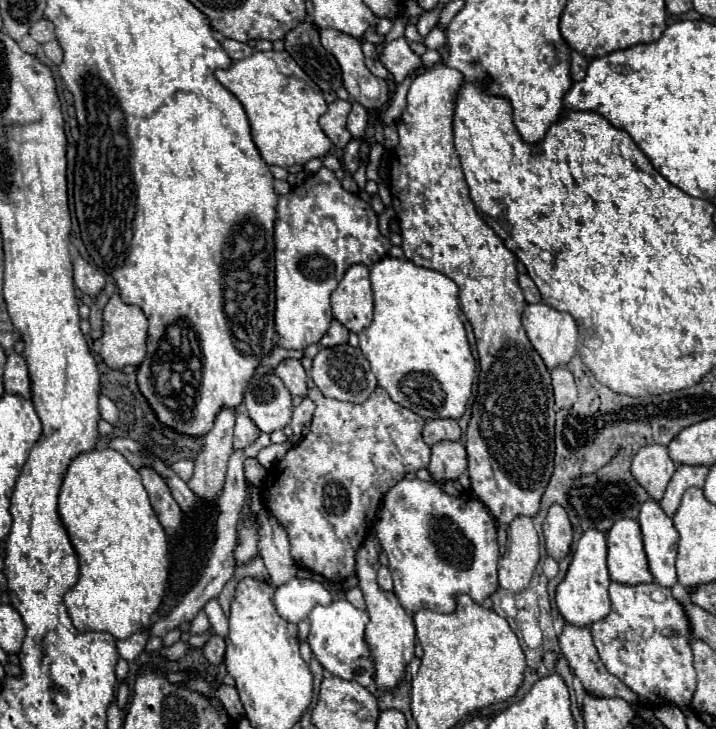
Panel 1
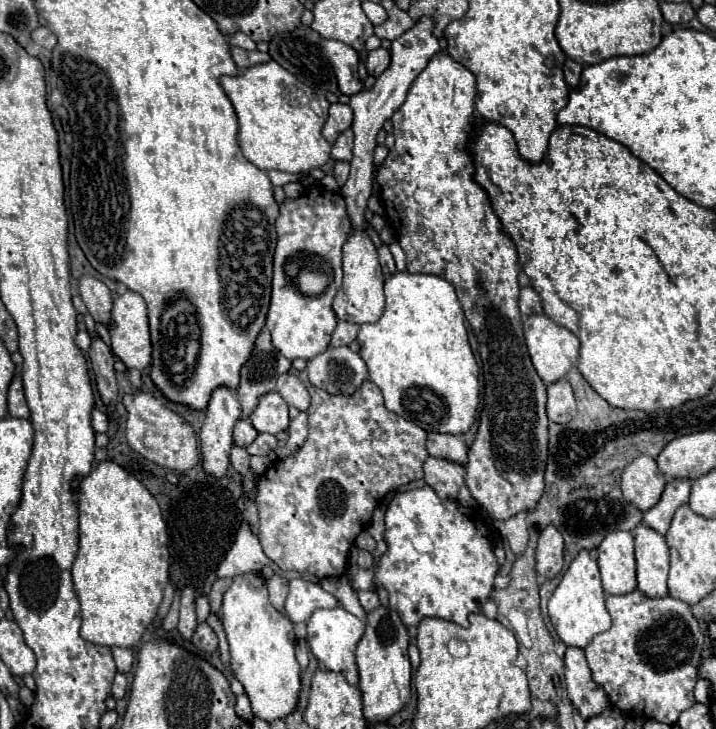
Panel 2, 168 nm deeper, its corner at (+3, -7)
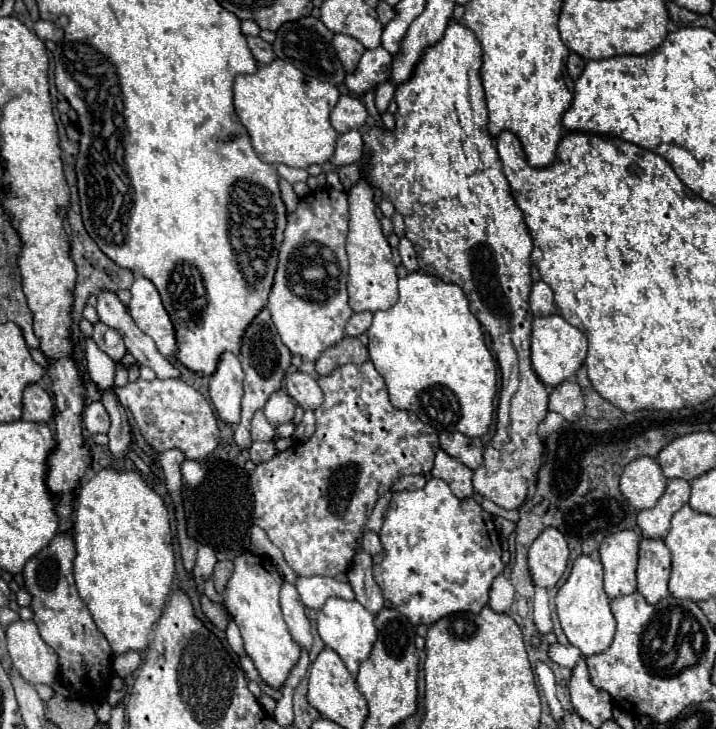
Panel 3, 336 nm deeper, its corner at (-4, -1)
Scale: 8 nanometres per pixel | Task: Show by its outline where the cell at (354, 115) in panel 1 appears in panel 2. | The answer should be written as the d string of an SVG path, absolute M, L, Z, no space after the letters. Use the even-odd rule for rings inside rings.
M347 129L335 141L333 151L331 151L331 159L333 161L351 161L351 149L353 149L353 131Z

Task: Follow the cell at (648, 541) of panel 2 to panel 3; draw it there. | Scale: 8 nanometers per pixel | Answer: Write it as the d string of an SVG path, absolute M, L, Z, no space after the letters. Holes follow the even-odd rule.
M642 537L640 541L640 561L638 561L638 591L648 603L656 603L670 595L670 549L662 539Z

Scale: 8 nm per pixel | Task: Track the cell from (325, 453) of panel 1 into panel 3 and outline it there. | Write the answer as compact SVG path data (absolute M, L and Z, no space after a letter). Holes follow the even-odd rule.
M370 361L362 363L362 365L344 365L338 367L334 373L318 377L318 385L324 393L324 403L314 411L316 415L316 431L314 435L306 441L306 443L298 443L288 447L286 451L278 453L276 457L272 457L266 463L256 465L254 473L250 475L250 483L252 483L252 493L254 493L254 523L258 527L262 527L268 535L268 539L284 553L286 563L296 571L296 575L328 575L328 577L340 577L348 571L352 557L354 557L354 549L356 549L356 539L360 537L360 531L364 527L364 523L368 521L368 515L372 513L376 501L390 491L390 487L394 485L394 481L398 481L404 475L428 475L432 471L434 465L434 453L438 451L438 435L432 429L432 425L422 423L414 413L404 411L404 409L396 409L390 399L388 399L388 389L384 385L384 379L378 375L378 371L374 369L374 365Z

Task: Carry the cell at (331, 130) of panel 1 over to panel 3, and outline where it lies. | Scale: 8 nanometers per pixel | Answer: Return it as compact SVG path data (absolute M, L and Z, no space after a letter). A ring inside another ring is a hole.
M342 95L330 113L330 123L338 133L360 129L366 123L366 119L368 119L368 113L364 103L348 95Z

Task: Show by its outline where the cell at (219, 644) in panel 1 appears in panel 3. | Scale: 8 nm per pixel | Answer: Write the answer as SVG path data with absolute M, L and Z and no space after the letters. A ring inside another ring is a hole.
M202 595L200 603L202 603L202 613L206 615L206 619L208 619L210 623L214 623L218 629L222 629L222 631L224 631L224 629L226 629L226 625L228 625L228 617L226 617L226 613L224 613L222 605L212 603L206 595Z

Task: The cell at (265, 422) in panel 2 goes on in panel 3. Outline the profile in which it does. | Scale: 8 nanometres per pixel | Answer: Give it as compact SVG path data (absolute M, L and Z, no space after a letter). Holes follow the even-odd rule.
M284 389L274 391L268 399L268 403L264 405L264 415L272 425L280 425L280 423L290 423L294 417L294 403L290 401L288 393Z

